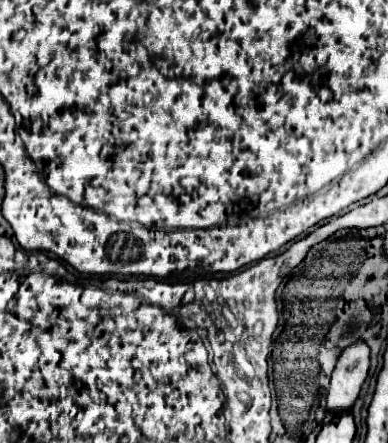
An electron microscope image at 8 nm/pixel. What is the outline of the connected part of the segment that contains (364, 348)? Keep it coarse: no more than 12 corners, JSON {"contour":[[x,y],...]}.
{"contour":[[364,339],[348,345],[332,373],[328,411],[354,405],[370,369]]}

